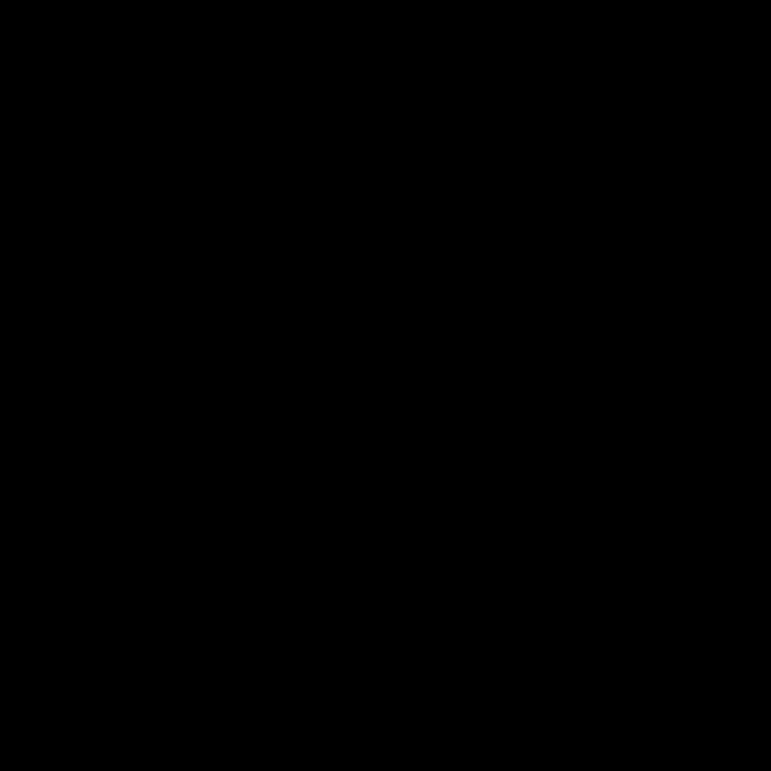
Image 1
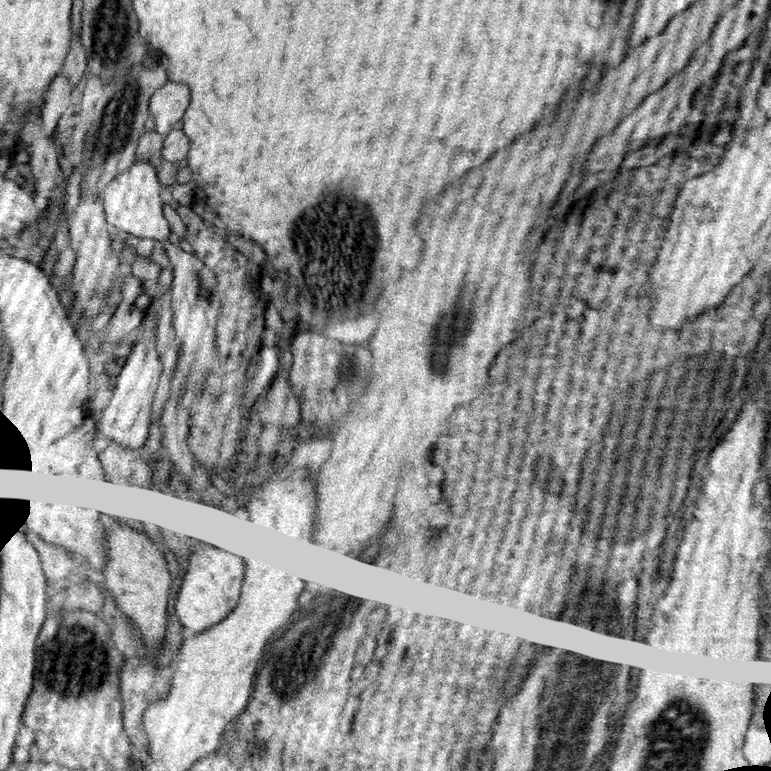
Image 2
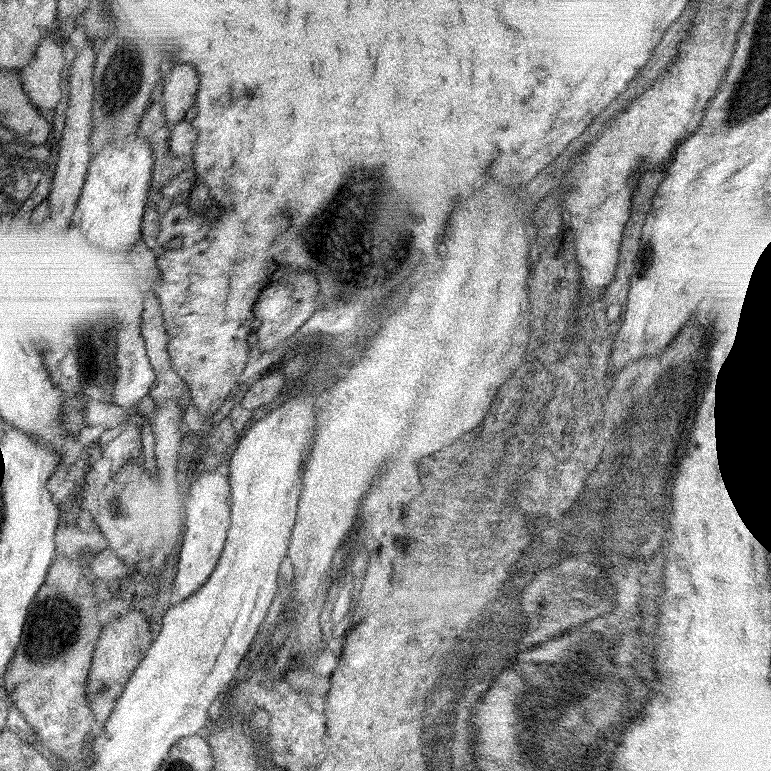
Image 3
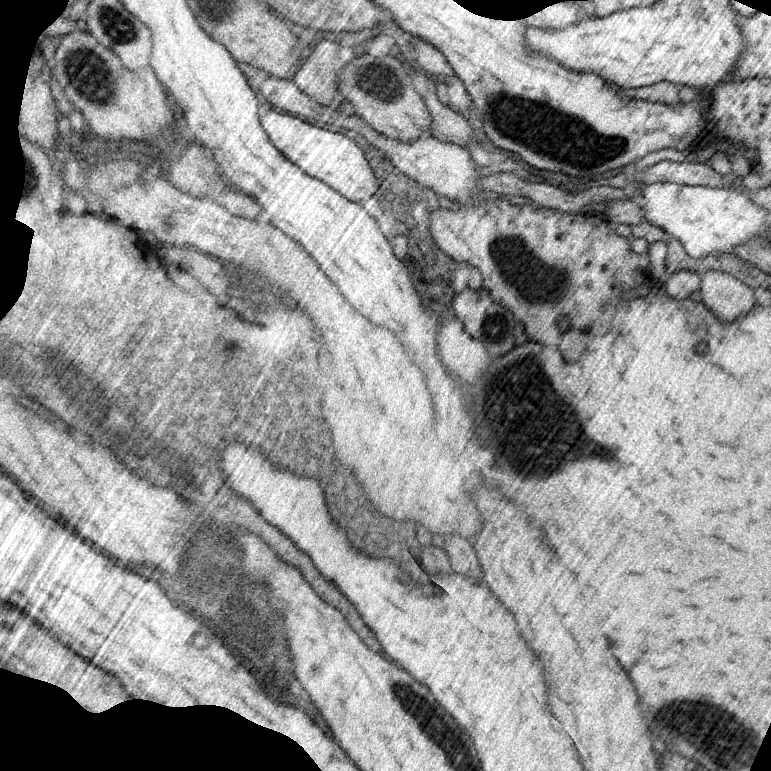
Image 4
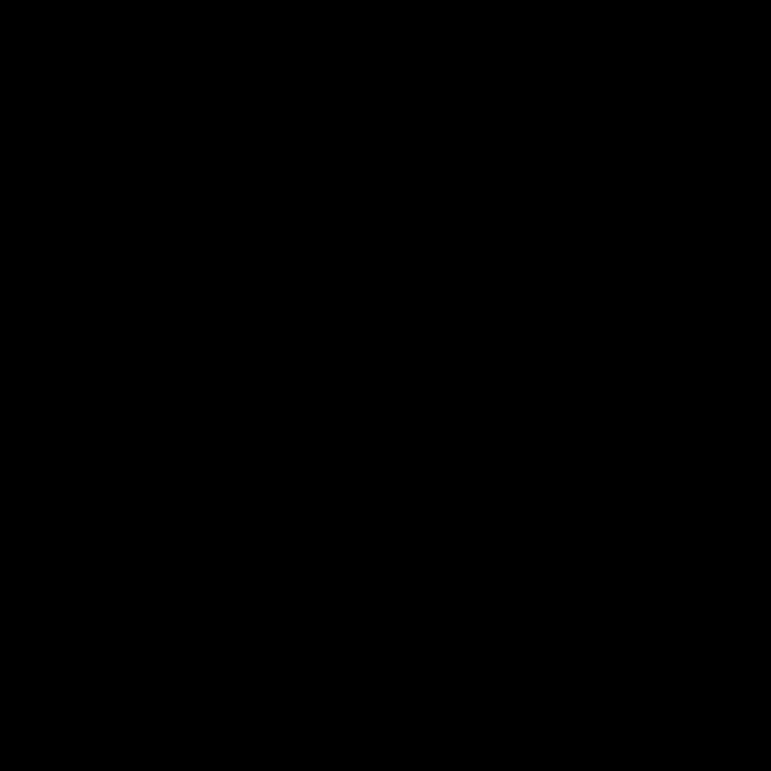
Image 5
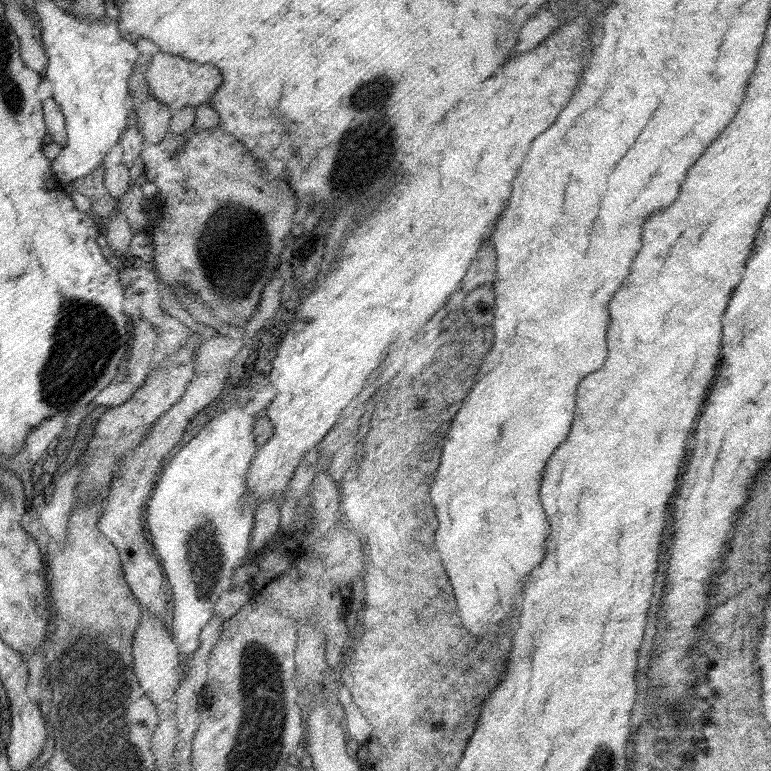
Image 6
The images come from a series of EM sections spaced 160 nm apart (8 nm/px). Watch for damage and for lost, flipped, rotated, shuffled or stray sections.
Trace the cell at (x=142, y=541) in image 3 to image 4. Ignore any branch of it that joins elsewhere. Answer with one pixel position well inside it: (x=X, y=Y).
(x=377, y=87)

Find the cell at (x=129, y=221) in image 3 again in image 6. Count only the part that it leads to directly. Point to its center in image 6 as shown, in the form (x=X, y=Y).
(x=90, y=65)

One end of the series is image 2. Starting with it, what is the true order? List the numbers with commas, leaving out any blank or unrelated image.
2, 3, 4, 6

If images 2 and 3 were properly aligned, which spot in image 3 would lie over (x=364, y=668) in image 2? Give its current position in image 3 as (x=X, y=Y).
(x=348, y=643)

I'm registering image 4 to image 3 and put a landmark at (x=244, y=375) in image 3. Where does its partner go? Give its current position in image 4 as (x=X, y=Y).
(x=429, y=250)

